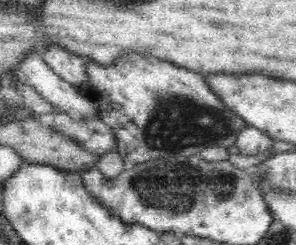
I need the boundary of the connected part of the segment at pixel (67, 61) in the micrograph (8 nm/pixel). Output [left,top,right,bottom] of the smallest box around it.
[43,45,86,90]

